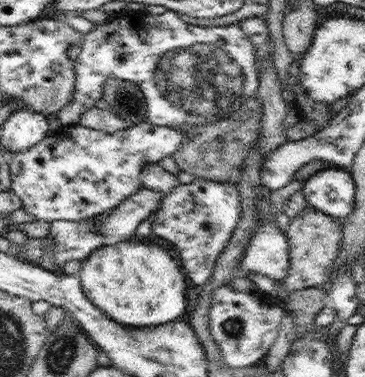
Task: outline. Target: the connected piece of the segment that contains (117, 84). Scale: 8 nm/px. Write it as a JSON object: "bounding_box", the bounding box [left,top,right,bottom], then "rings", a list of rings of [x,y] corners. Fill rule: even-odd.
{"bounding_box":[102,77,147,125],"rings":[[[117,77],[105,81],[102,102],[127,125],[146,121],[147,101],[137,84]]]}

